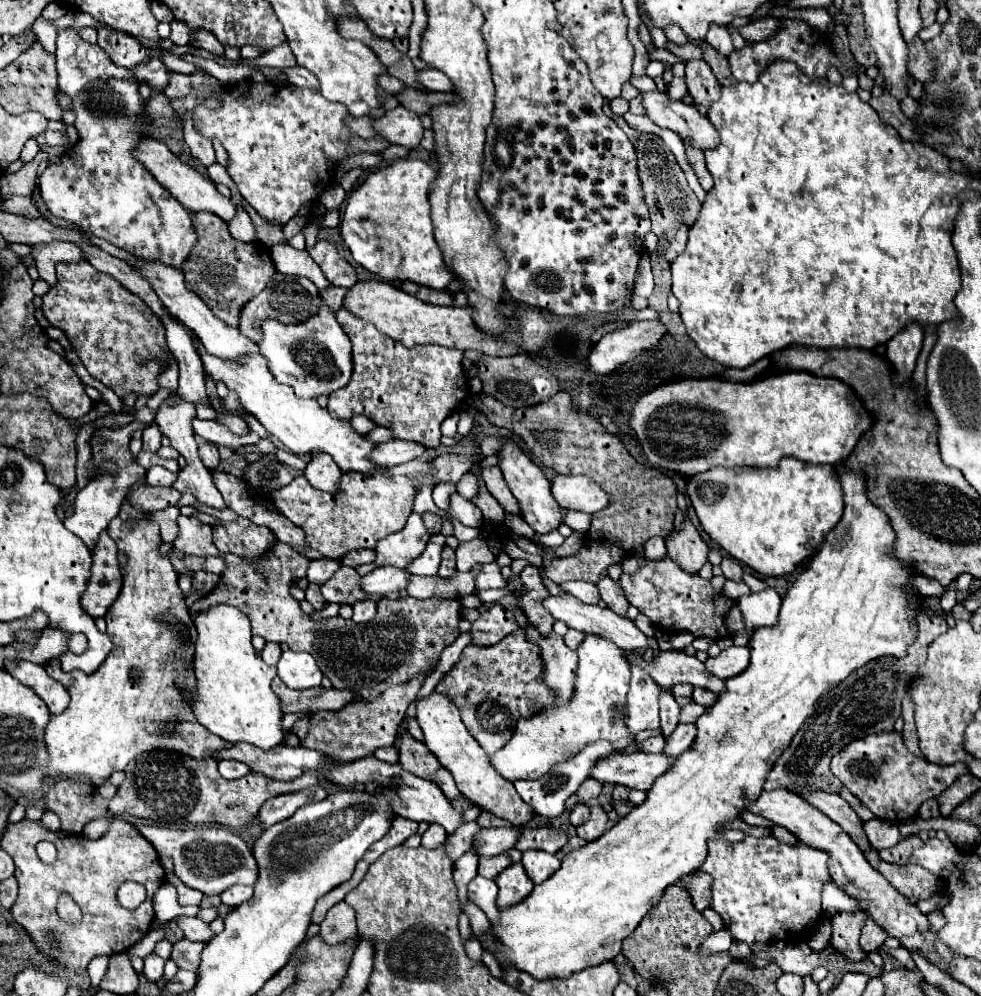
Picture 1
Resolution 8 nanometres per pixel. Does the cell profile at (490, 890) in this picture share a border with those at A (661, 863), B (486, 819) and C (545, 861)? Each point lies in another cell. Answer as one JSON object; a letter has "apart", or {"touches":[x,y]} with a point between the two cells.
{"A":{"touches":[497,918]},"B":"apart","C":"apart"}

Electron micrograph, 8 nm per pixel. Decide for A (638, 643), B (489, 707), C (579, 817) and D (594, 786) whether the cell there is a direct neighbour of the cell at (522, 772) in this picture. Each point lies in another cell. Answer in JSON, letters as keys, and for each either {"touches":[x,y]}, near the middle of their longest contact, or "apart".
{"A":{"touches":[608,638]},"B":{"touches":[513,732]},"C":"apart","D":"apart"}

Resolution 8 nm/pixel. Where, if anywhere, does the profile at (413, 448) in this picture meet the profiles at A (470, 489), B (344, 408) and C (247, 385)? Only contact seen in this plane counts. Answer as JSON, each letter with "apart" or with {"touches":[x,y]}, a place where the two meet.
{"A":"apart","B":{"touches":[412,441]},"C":{"touches":[376,460]}}

